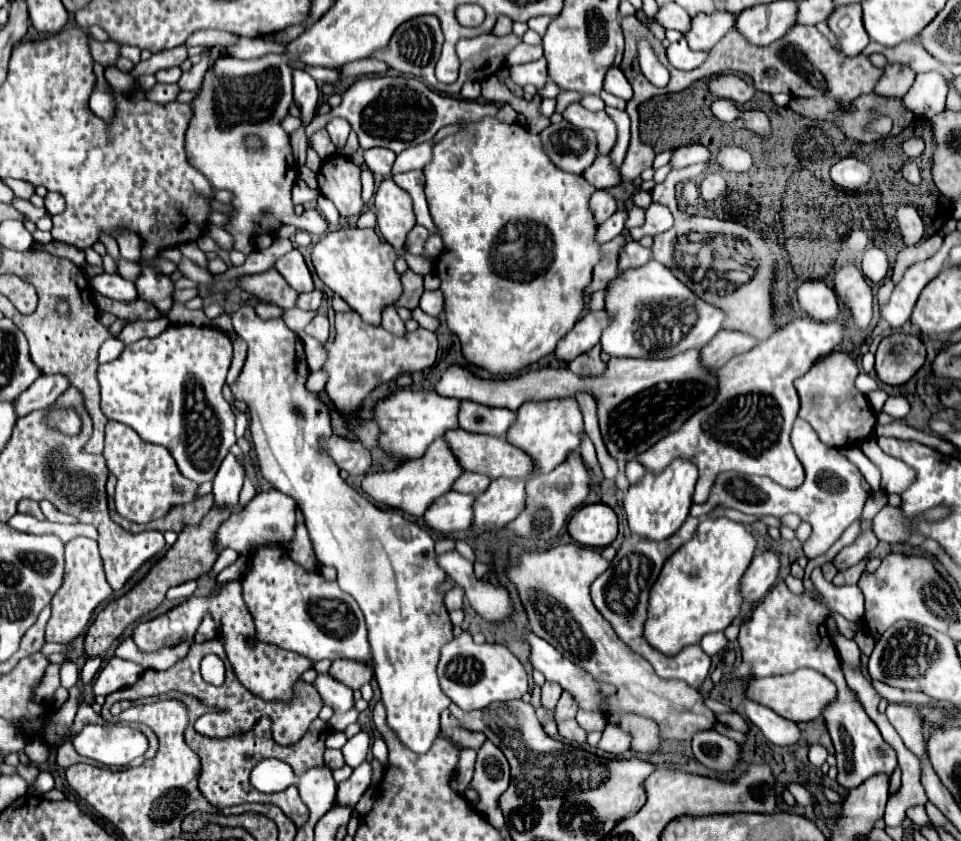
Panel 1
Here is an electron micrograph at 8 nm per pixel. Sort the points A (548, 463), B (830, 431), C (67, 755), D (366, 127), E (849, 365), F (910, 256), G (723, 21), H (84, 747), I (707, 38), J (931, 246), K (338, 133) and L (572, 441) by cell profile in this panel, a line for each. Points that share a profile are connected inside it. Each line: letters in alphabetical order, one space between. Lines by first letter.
A L
B E
C
D
F J
G I
H
K

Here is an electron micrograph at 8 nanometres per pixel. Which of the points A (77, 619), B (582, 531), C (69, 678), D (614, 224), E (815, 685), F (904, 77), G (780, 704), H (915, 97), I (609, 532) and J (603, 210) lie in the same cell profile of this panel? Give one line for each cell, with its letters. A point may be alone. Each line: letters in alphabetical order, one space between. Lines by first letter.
A
B I
C
D
E G
F
H
J

